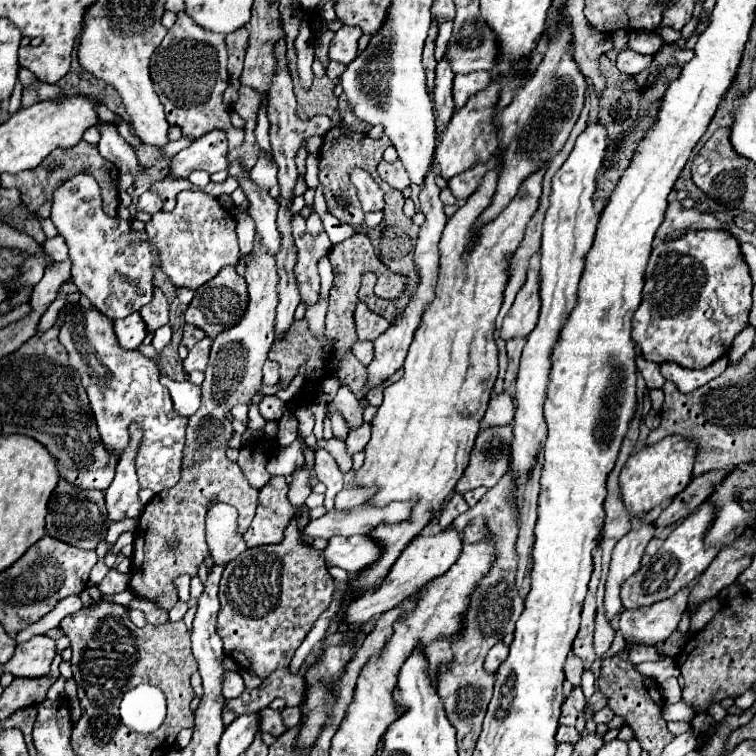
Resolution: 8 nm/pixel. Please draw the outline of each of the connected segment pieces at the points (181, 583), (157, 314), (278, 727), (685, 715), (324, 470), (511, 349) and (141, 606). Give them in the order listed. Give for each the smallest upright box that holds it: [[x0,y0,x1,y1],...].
[[174,576,190,602],[140,288,168,332],[260,708,288,738],[662,701,693,722],[314,450,344,510],[506,338,526,384],[128,596,169,625]]

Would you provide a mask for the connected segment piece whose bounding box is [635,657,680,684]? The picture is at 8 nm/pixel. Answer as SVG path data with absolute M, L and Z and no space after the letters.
M665 657L658 662L644 662L635 665L635 668L644 676L654 679L658 684L670 677L678 678L680 675L676 660L670 657Z

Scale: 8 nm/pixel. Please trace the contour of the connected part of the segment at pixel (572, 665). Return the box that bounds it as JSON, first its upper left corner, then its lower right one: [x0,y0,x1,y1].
[564,654,584,686]

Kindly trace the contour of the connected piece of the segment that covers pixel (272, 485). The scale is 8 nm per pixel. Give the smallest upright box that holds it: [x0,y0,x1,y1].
[244,476,310,548]

